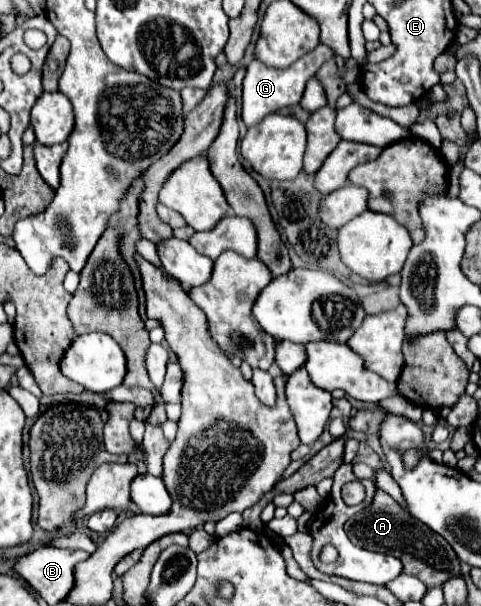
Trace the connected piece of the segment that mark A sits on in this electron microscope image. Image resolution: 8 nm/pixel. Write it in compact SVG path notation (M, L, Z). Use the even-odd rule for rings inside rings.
M376 486L376 494L374 494L372 504L368 508L360 510L358 514L354 514L344 524L344 530L356 546L366 548L366 550L374 550L374 552L394 554L396 558L400 558L402 564L404 564L402 572L410 574L410 576L416 576L428 588L442 588L450 578L460 576L460 560L458 560L456 552L452 550L452 546L440 534L426 528L426 524L422 524L422 522L414 520L412 516L408 516L378 486Z

